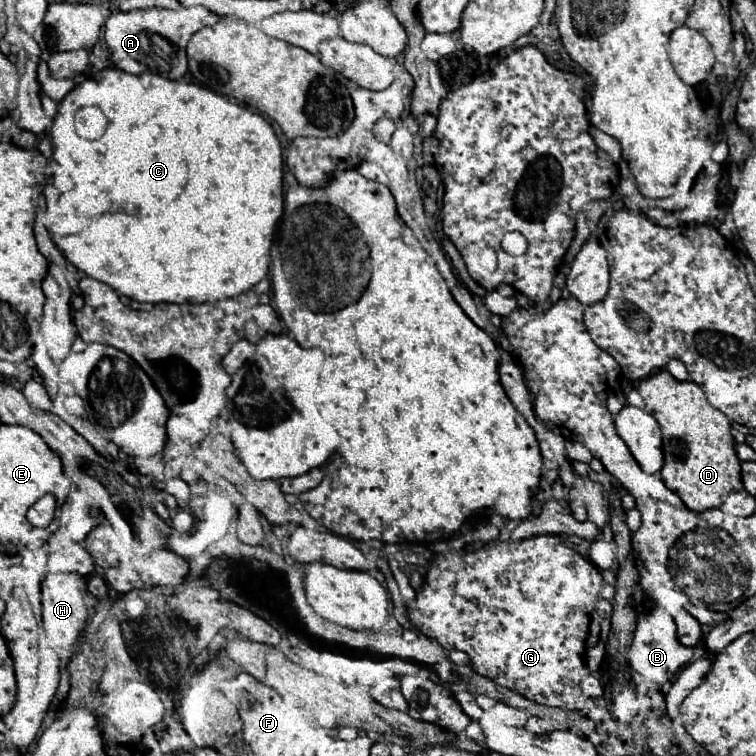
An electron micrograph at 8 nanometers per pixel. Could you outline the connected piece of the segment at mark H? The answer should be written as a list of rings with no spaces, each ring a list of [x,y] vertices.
[[[72,572],[66,574],[48,574],[42,582],[42,626],[46,632],[46,642],[52,650],[70,648],[76,640],[86,618],[86,604],[78,590],[78,578]]]

